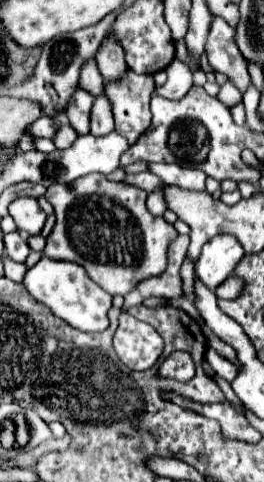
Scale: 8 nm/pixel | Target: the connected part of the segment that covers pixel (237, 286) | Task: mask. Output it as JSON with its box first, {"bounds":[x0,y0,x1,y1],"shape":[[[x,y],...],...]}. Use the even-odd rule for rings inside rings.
{"bounds":[215,275,244,300],"shape":[[[232,275],[216,289],[215,294],[219,299],[232,300],[241,294],[244,285],[243,279]]]}

